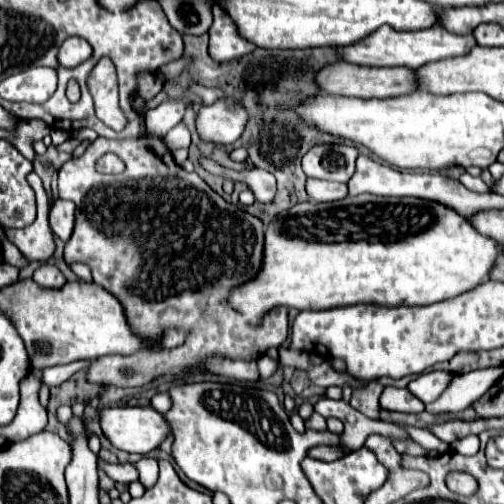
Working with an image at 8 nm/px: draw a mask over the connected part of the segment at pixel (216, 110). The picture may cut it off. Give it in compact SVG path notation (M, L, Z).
M218 101L210 107L200 109L196 117L196 127L202 139L228 145L242 135L246 119L248 117L244 115L242 107L236 107L228 101Z

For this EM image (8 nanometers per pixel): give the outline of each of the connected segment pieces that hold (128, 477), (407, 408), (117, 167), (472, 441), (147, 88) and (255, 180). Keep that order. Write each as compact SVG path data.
M98 457L98 467L114 481L114 483L132 483L136 481L136 469L132 467L132 463L124 463L124 465L108 465L108 461Z
M386 387L380 397L380 407L386 411L400 411L400 413L422 413L424 403L416 399L408 389Z
M104 155L98 163L96 163L96 169L100 173L120 173L124 171L124 163L116 157L116 155Z
M470 435L470 437L454 441L450 447L452 447L452 451L456 451L460 455L476 455L480 449L480 439L476 435Z
M148 75L148 79L140 79L140 91L138 91L138 95L142 99L154 99L162 91L162 83L164 83L164 77Z
M230 169L230 179L244 181L256 195L256 201L270 203L276 197L276 179L264 169L252 169L252 171L244 171L244 173Z

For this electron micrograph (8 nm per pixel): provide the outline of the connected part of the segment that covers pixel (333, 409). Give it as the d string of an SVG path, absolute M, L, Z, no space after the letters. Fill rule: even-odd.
M322 397L316 405L314 405L316 413L320 413L322 417L336 417L344 423L344 431L342 435L342 443L340 444L346 450L357 450L364 445L366 437L370 437L372 433L380 433L380 435L400 435L406 437L408 433L392 423L384 423L384 421L372 421L366 415L362 415L360 411L356 411L354 407L350 407L350 403L346 401L334 401L334 399L326 399Z

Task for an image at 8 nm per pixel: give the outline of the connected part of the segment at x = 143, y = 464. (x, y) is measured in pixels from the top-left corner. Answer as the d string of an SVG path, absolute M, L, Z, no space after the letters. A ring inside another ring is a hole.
M142 457L138 463L134 463L134 467L138 469L138 481L150 489L158 479L158 461L152 457Z

